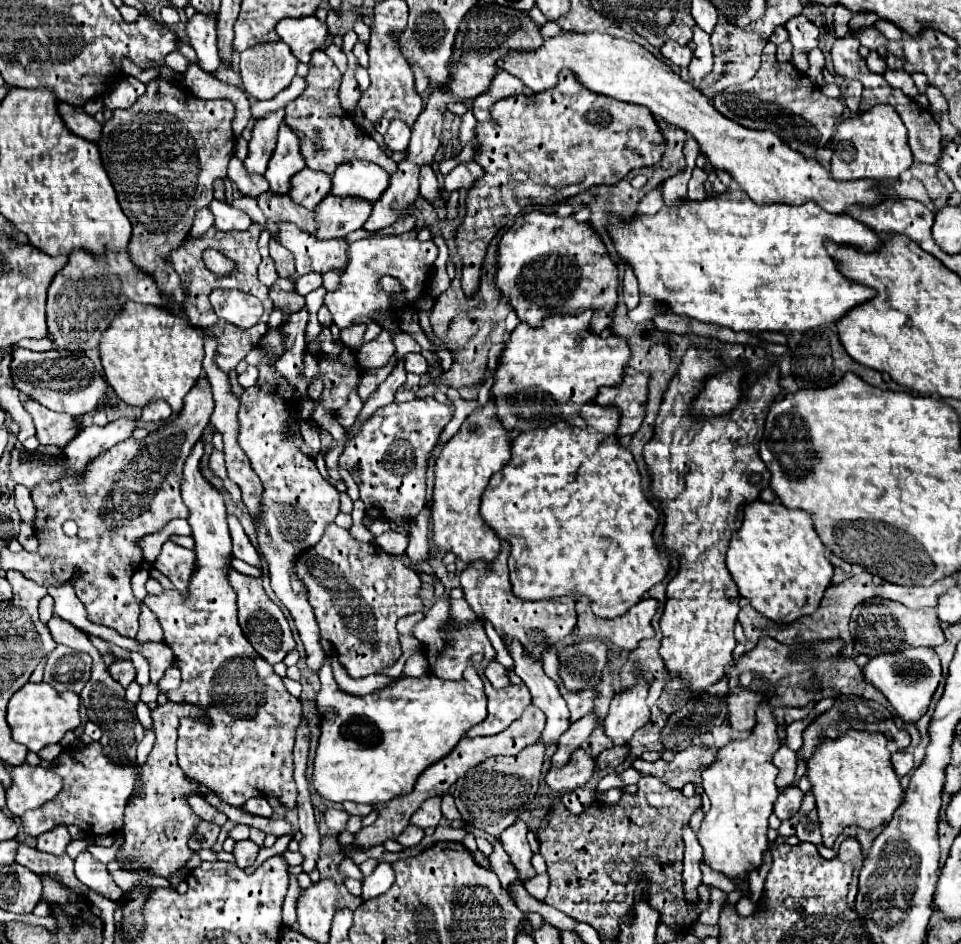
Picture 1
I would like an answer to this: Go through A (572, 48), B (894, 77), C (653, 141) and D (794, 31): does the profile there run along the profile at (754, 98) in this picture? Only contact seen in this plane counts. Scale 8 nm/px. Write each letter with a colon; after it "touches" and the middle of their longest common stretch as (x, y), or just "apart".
A: touches (761, 130)
B: apart
C: apart
D: touches (795, 67)

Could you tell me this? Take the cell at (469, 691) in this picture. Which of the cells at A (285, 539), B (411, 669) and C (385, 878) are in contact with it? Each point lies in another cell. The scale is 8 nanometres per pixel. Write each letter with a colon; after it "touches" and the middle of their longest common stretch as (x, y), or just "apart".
A: touches (323, 663)
B: touches (414, 677)
C: apart

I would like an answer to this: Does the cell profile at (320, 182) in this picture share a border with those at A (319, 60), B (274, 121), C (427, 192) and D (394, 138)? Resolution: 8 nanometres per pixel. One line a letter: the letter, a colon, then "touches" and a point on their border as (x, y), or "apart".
A: touches (318, 170)
B: apart
C: apart
D: apart

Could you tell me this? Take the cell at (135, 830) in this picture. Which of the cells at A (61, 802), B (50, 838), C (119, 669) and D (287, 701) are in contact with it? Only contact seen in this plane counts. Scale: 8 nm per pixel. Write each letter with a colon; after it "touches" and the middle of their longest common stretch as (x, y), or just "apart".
A: touches (125, 808)
B: apart
C: apart
D: touches (176, 735)

